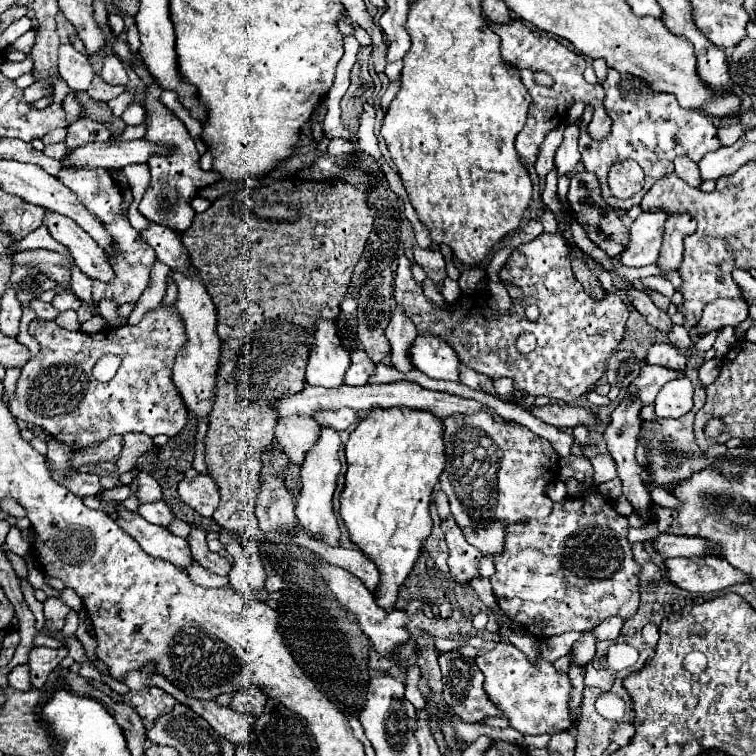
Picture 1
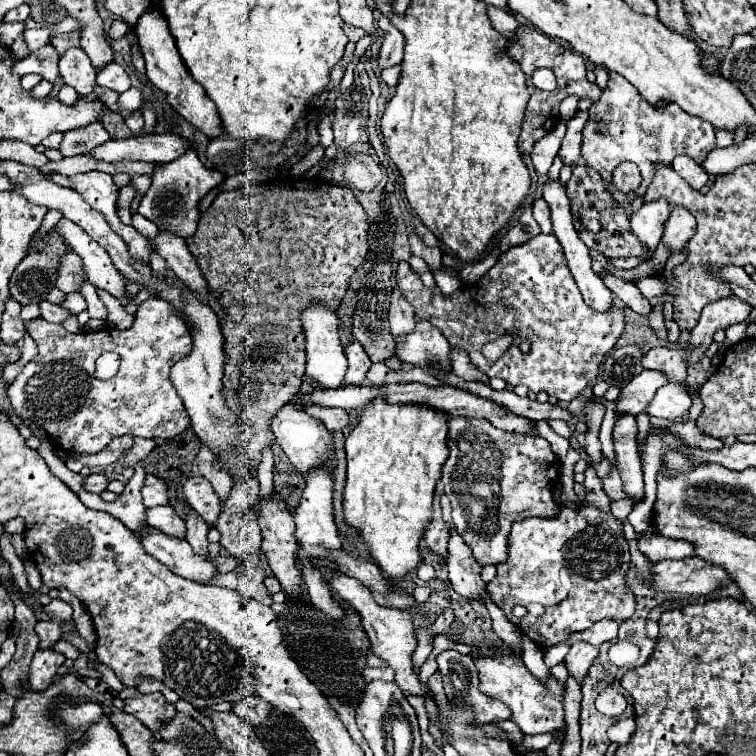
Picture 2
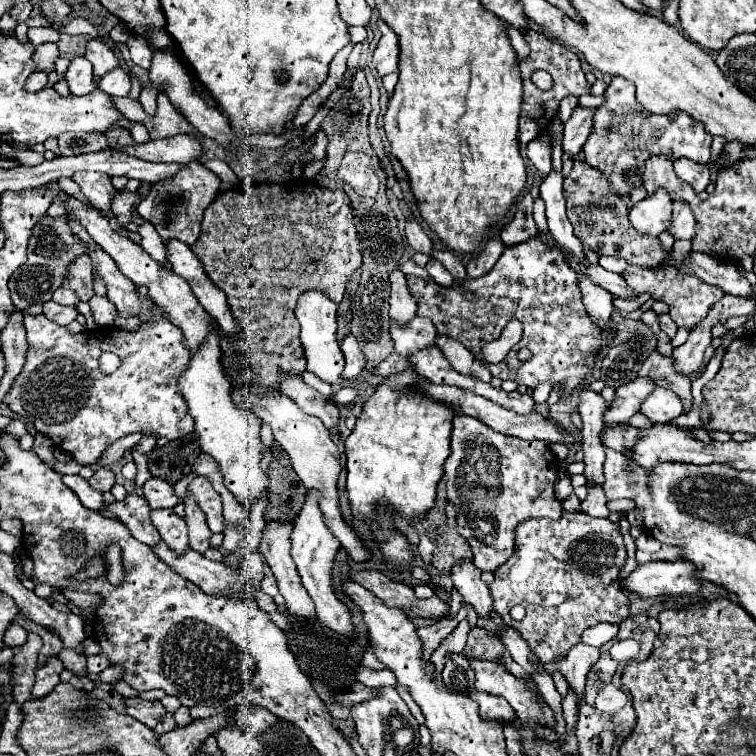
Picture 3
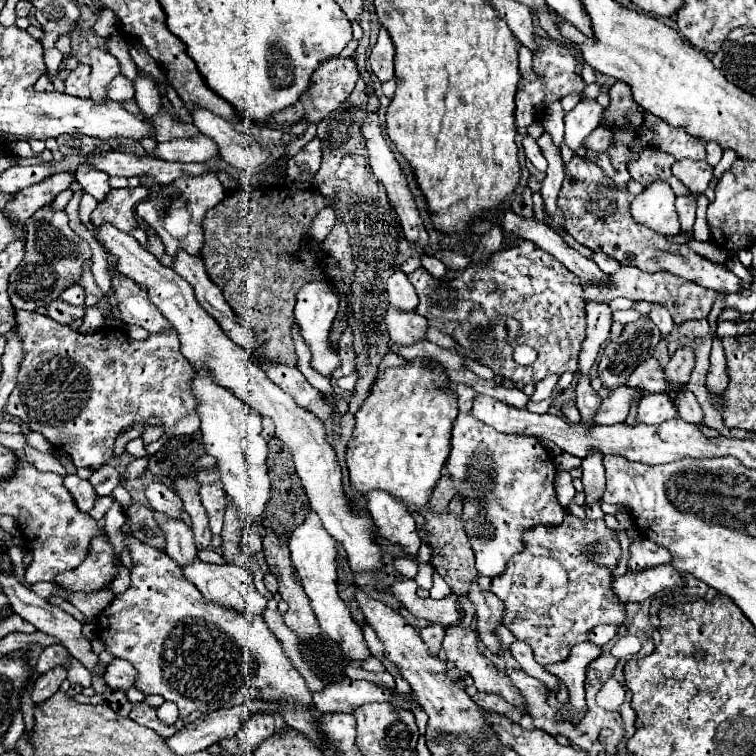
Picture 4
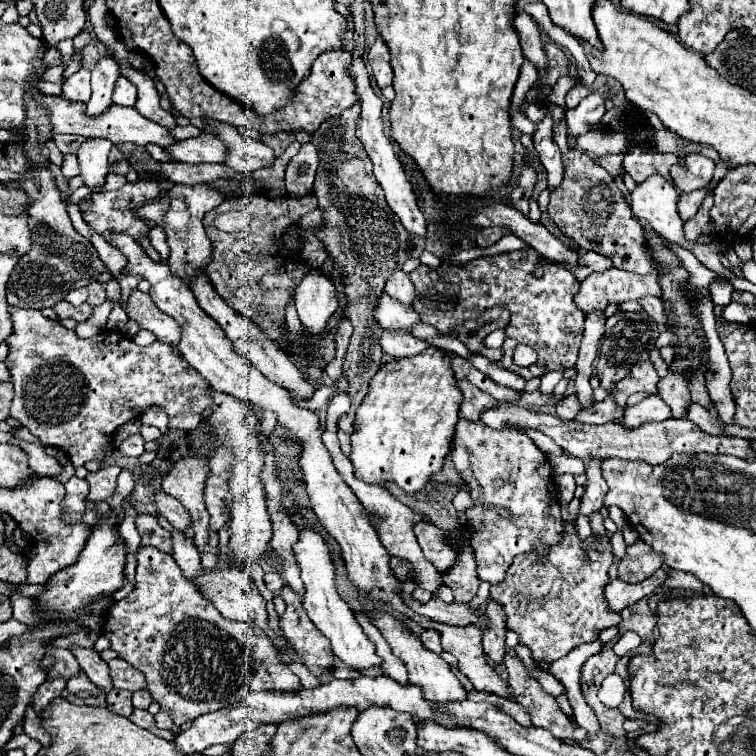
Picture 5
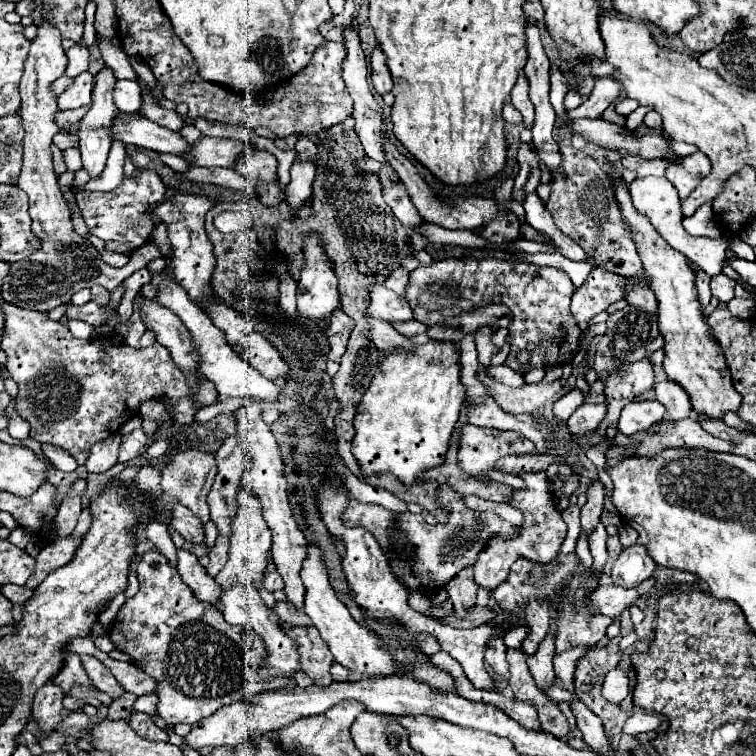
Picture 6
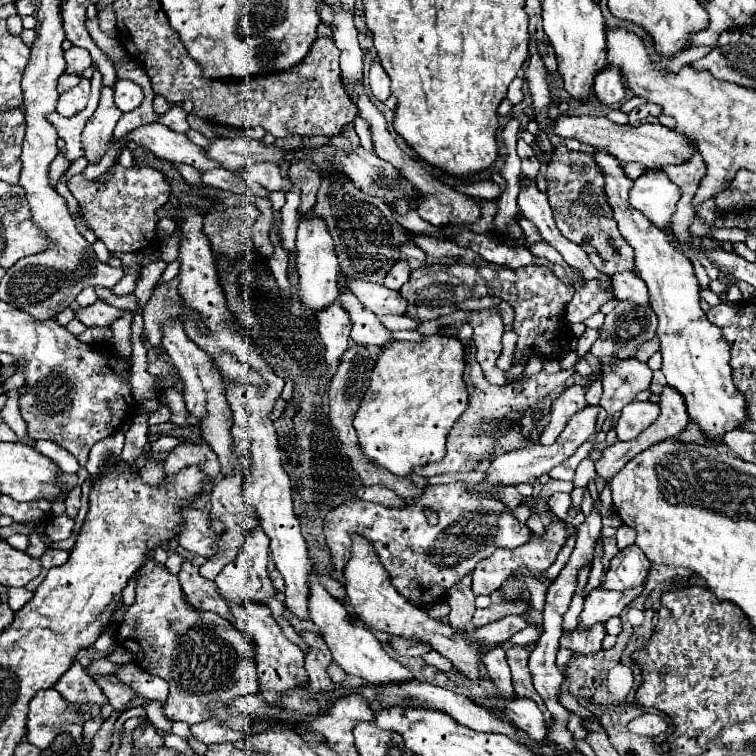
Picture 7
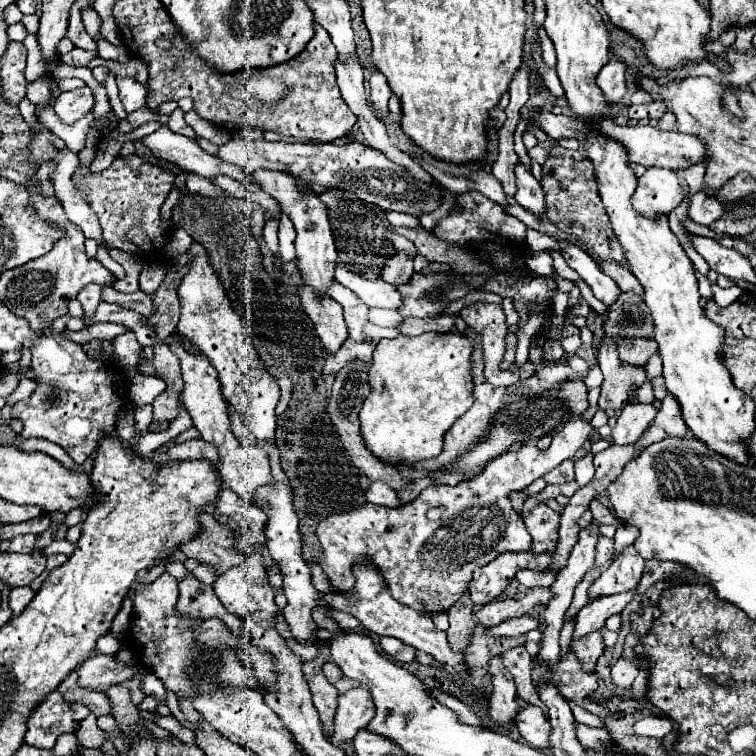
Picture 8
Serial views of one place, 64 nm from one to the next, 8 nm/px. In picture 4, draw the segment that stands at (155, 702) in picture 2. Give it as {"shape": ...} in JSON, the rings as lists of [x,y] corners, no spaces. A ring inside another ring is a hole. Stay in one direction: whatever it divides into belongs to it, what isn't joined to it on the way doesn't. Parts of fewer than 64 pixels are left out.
{"shape":[[[146,702],[132,704],[130,718],[136,720],[138,724],[146,726],[146,728],[152,728],[152,730],[154,730],[156,734],[160,734],[162,738],[168,738],[168,736],[172,736],[172,732],[176,732],[176,726],[168,726],[168,724],[164,724],[164,722],[158,718],[156,708],[148,706]]]}

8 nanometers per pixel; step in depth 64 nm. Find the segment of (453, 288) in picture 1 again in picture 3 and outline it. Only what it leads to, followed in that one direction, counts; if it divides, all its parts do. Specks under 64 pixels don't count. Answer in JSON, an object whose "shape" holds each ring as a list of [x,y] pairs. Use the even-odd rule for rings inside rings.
{"shape":[[[432,260],[432,262],[428,262],[426,264],[426,270],[428,270],[428,274],[440,284],[440,286],[444,286],[444,288],[450,288],[452,284],[454,284],[454,276],[438,262],[438,260]]]}

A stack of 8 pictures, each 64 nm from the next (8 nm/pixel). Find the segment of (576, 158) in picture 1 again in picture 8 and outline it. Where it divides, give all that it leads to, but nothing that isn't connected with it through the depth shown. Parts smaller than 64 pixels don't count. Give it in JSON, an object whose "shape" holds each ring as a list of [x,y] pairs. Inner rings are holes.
{"shape":[[[612,58],[598,74],[596,84],[598,88],[604,92],[604,96],[608,98],[608,102],[620,102],[626,94],[626,64]]]}

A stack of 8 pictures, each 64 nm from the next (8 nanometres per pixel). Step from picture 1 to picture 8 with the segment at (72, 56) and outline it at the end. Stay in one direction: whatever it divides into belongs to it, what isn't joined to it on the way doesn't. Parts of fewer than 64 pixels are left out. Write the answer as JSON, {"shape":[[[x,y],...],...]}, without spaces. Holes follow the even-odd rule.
{"shape":[[[82,86],[82,88],[76,88],[72,92],[62,92],[52,102],[52,106],[54,106],[54,112],[62,120],[66,120],[66,124],[72,124],[78,118],[82,118],[88,110],[92,110],[94,96],[92,96],[92,90],[88,86]]]}

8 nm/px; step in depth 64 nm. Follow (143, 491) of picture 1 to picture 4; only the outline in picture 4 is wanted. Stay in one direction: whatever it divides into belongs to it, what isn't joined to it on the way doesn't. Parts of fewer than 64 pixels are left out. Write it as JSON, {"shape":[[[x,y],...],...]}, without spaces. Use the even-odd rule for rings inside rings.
{"shape":[[[150,482],[146,488],[146,498],[148,498],[152,510],[180,518],[182,500],[178,498],[178,494],[170,486],[166,486],[162,482]]]}

